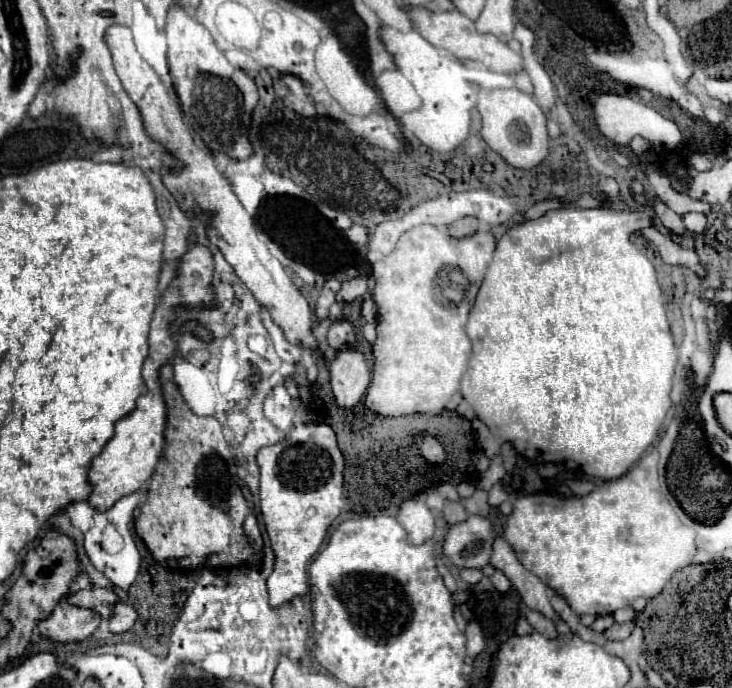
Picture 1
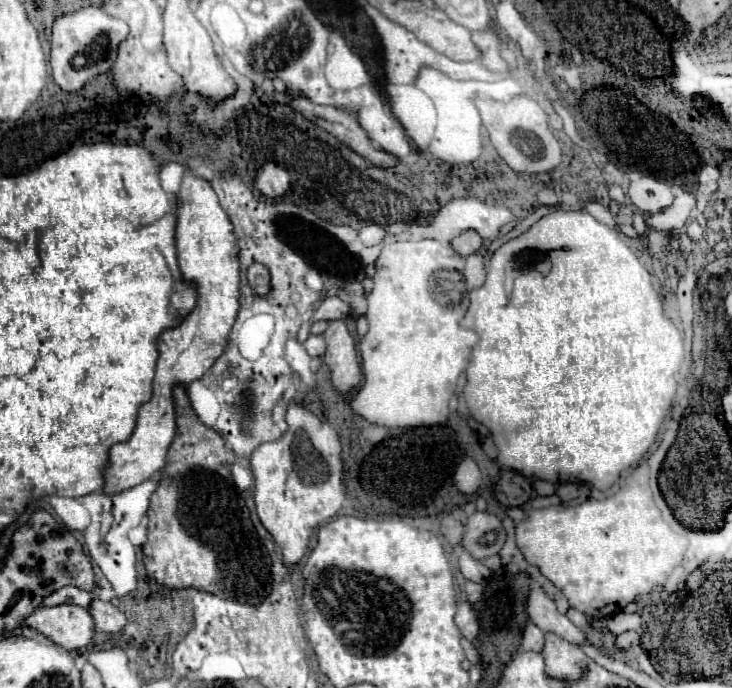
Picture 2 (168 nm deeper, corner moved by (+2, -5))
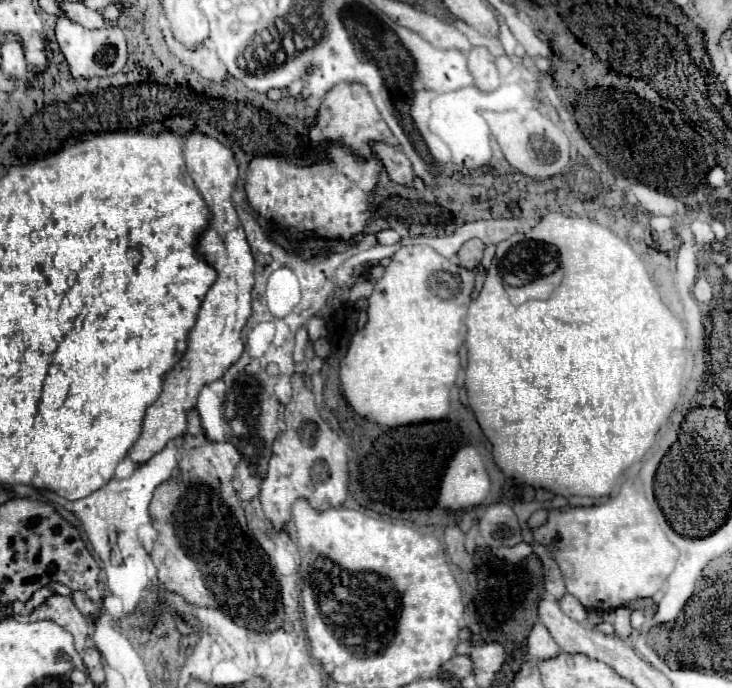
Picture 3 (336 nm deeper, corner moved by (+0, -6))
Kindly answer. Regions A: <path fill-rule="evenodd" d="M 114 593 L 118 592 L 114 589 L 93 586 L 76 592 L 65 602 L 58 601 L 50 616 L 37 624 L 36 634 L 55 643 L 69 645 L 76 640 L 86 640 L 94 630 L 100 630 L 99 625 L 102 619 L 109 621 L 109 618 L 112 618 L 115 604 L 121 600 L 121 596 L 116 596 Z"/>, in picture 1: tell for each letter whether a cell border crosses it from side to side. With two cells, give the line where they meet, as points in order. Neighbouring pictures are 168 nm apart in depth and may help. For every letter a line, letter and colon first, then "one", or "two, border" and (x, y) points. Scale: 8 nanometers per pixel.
A: two, border (67, 600), (74, 605), (95, 611), (101, 619)

